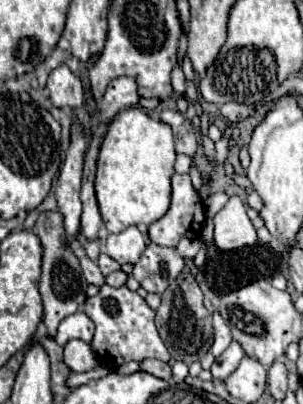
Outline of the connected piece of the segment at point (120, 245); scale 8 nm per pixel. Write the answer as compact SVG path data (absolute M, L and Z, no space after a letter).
M131 225L121 233L109 235L105 249L107 249L107 255L111 259L115 259L119 265L123 265L123 263L135 265L139 261L141 253L145 251L145 239L143 239L141 231Z

